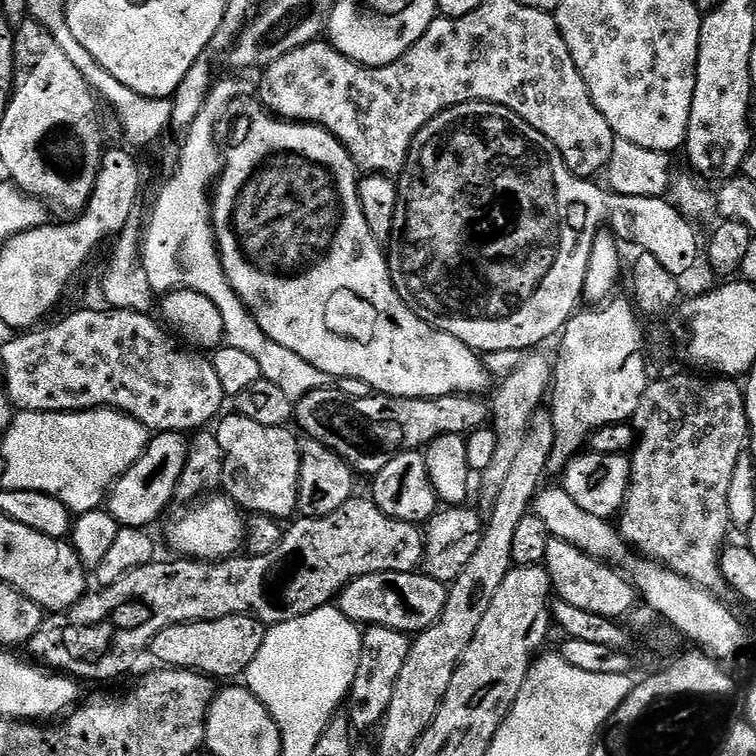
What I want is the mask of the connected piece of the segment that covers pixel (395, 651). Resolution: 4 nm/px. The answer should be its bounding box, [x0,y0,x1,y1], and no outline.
[346,627,409,733]

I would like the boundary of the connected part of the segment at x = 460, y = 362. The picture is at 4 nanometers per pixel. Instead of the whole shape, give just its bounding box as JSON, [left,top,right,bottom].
[212,98,490,400]

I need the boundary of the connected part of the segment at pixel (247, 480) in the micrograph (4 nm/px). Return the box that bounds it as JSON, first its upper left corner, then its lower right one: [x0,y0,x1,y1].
[214,415,301,521]

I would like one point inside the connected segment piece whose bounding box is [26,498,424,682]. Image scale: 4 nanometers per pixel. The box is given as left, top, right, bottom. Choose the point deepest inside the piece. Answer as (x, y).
(100, 637)

